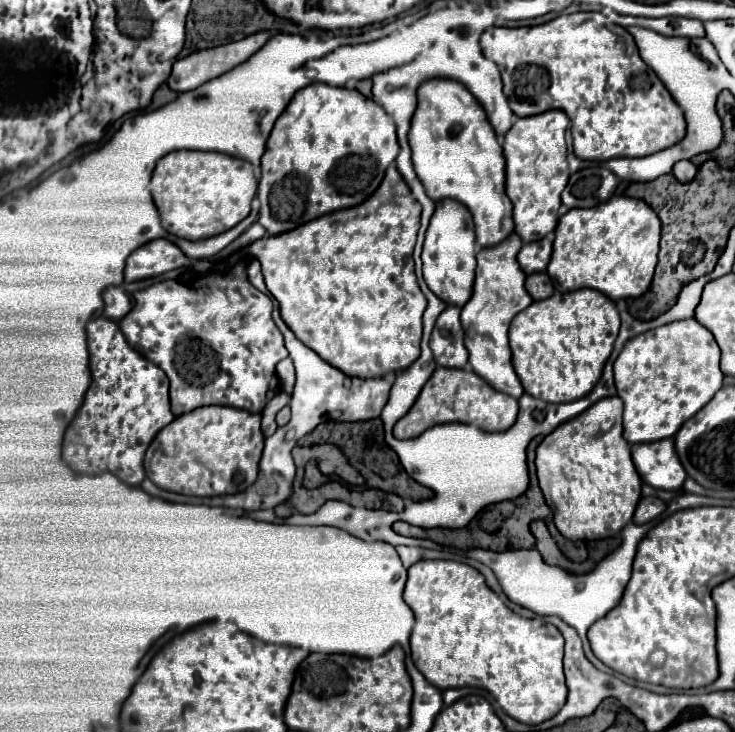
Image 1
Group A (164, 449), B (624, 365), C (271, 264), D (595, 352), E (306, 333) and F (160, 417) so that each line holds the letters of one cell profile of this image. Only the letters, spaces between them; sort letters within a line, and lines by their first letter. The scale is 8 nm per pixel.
A
B
C E
D
F

